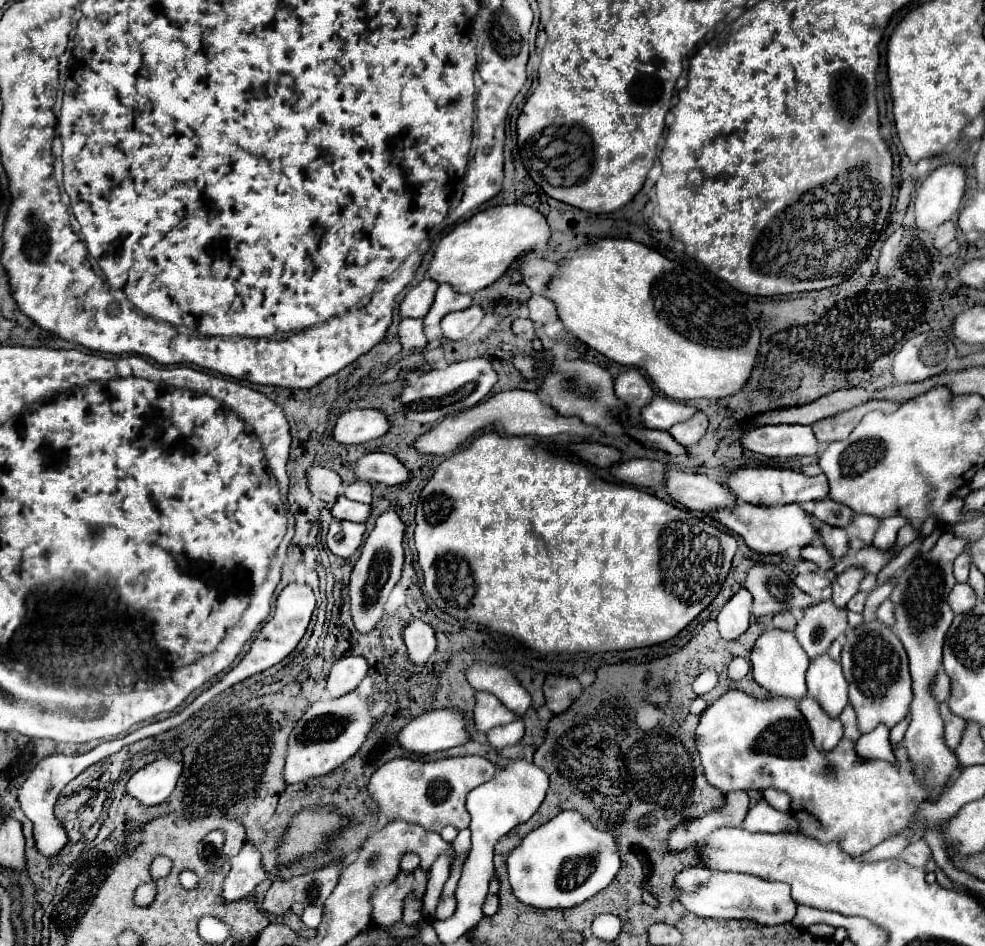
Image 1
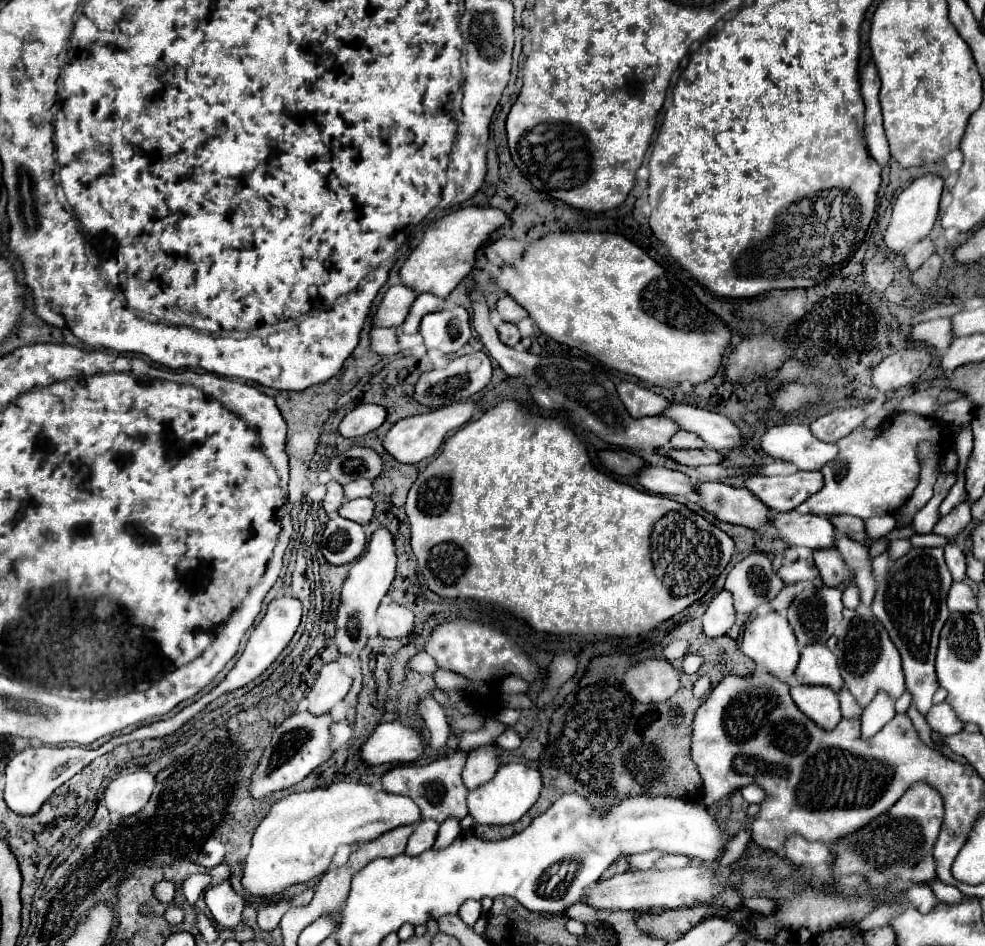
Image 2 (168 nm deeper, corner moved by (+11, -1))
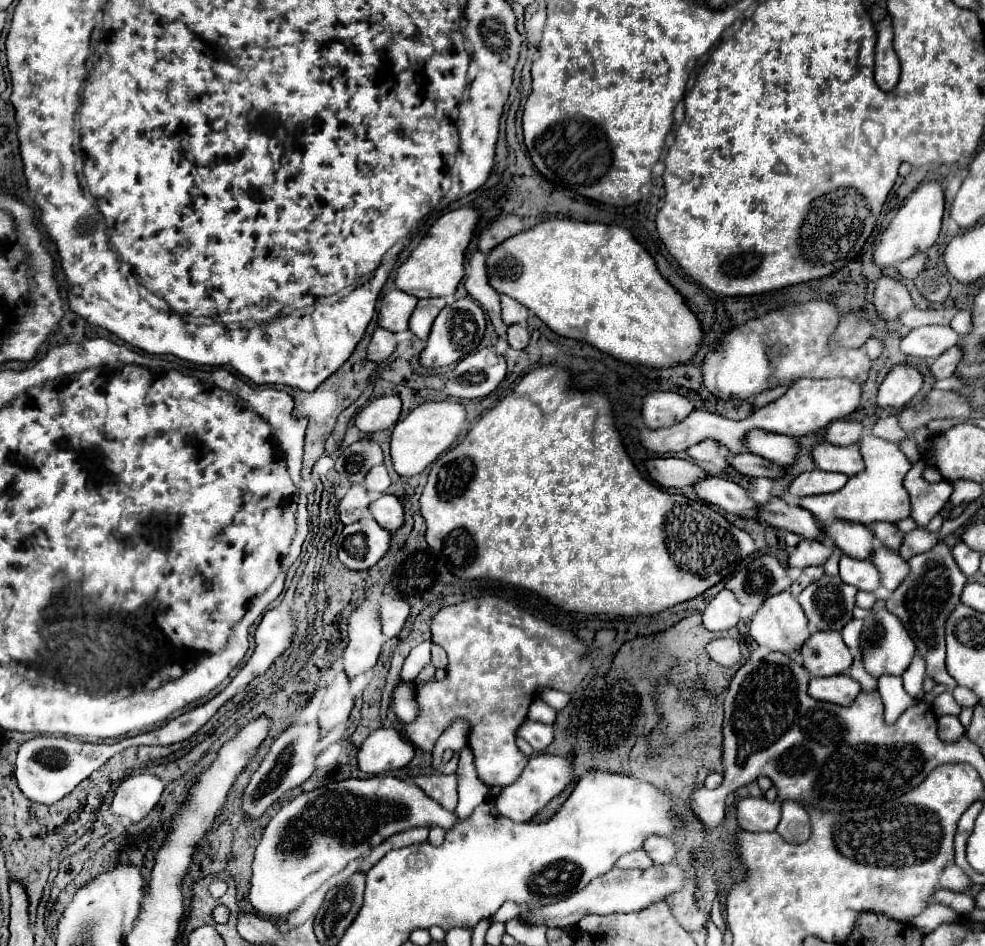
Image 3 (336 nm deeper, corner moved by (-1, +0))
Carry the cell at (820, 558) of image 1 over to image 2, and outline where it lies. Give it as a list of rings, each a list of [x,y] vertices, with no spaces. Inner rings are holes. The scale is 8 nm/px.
[[[835,548],[827,550],[815,550],[813,552],[813,562],[825,582],[825,586],[839,586],[845,580],[851,580],[851,574],[841,560],[841,554]]]

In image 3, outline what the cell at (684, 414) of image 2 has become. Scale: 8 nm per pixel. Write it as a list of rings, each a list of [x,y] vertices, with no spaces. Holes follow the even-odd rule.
[[[761,429],[751,431],[749,437],[745,439],[745,445],[749,447],[751,453],[761,455],[769,461],[781,463],[779,455],[783,455],[781,465],[793,465],[797,461],[797,453],[799,453],[799,445],[793,437],[779,435],[779,433],[767,433]]]

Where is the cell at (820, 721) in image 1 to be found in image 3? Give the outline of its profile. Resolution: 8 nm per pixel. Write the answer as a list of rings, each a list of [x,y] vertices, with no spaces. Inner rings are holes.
[[[843,673],[841,677],[813,677],[809,681],[809,695],[819,701],[831,701],[837,705],[851,705],[859,695],[861,685]]]

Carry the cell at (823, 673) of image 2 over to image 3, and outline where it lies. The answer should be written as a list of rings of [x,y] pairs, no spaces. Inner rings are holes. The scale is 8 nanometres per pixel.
[[[817,631],[801,647],[805,669],[811,677],[827,677],[845,673],[851,667],[853,655],[843,643],[839,631]]]

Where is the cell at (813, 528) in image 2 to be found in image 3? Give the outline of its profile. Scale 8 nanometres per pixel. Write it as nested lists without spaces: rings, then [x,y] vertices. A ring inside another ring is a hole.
[[[835,521],[825,527],[827,537],[849,557],[869,559],[875,549],[875,537],[869,527],[853,521]]]

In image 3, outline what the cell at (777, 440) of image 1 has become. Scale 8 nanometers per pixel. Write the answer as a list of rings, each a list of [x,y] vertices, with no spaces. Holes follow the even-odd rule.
[[[819,443],[813,447],[813,459],[815,459],[815,465],[823,471],[837,471],[849,477],[865,469],[857,443],[849,447],[835,447],[835,445]]]

